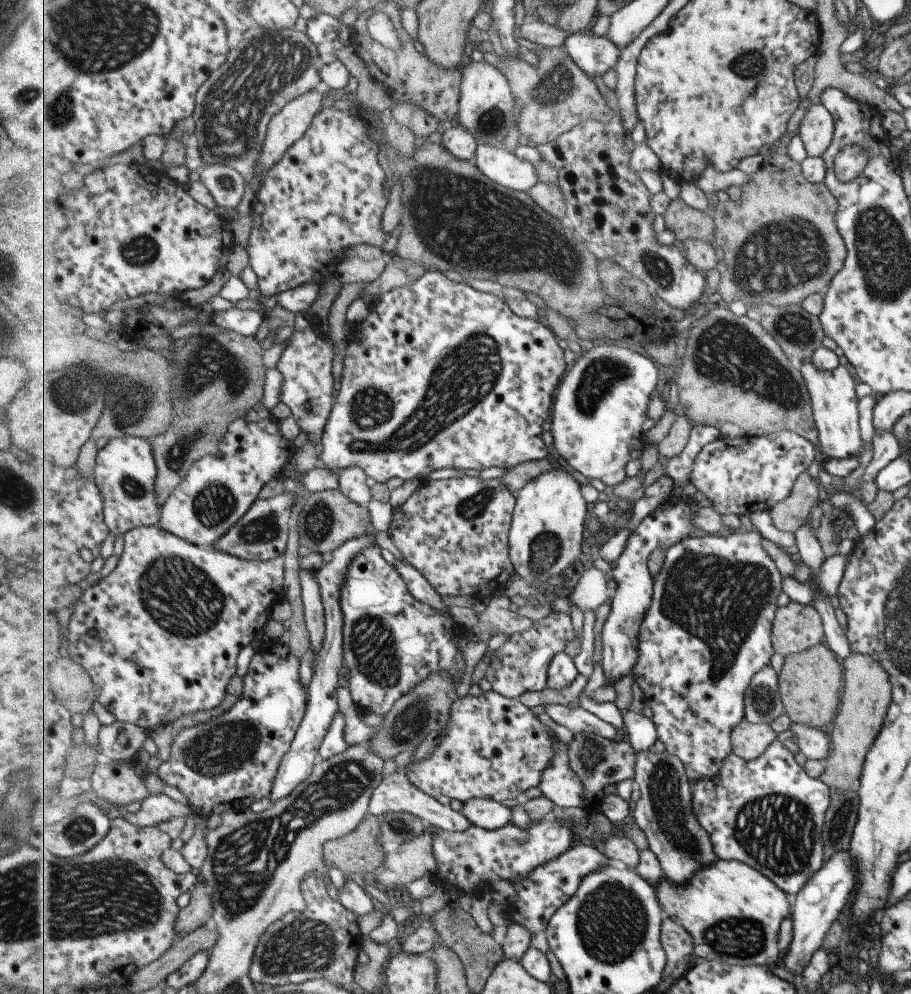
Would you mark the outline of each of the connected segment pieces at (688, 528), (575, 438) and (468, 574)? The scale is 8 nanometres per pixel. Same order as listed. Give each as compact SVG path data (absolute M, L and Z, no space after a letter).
M675 494L657 506L651 514L639 524L639 528L630 534L623 552L615 561L609 573L613 583L611 608L608 617L602 621L602 668L606 685L617 685L629 677L637 668L641 652L641 627L644 626L645 616L653 604L656 578L649 572L649 558L657 548L668 551L673 545L687 539L691 534L697 534L693 520L701 508L693 499L685 494Z
M604 341L585 346L566 375L557 388L556 403L552 408L551 433L554 447L571 467L587 479L597 478L607 487L625 482L628 479L628 472L625 470L627 462L640 458L646 446L643 426L648 417L649 404L659 384L657 364L649 355L643 356L642 352L631 350L631 346L625 348L623 343L617 346Z
M475 476L438 479L423 483L401 506L391 528L391 538L409 564L413 564L441 596L474 596L489 585L507 584L515 566L509 554L516 494L501 478L482 480Z

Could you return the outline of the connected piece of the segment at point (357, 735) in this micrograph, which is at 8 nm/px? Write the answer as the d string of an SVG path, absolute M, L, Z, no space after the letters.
M339 686L337 698L339 698L339 711L345 716L345 730L343 730L342 739L347 742L348 746L367 743L369 738L373 738L373 734L377 732L377 727L367 726L361 720L361 713L353 703L348 687Z

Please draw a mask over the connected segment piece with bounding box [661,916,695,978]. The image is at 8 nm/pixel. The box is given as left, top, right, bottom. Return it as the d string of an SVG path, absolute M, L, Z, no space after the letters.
M665 916L662 924L661 944L667 952L667 968L665 968L665 978L675 974L677 966L694 954L693 936L683 928L683 924L671 920L671 917Z

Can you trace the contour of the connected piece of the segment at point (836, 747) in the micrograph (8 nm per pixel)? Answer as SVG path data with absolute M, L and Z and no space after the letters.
M851 653L845 658L845 688L840 711L833 722L831 736L833 747L824 760L824 771L818 776L822 782L837 788L847 790L851 782L859 776L865 752L877 736L890 701L891 684L885 670L876 660L866 654Z

